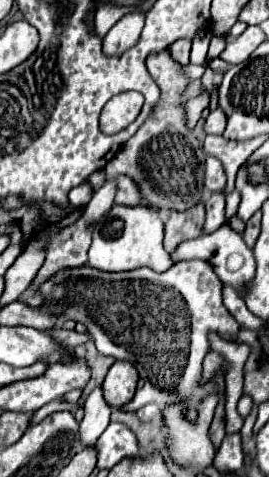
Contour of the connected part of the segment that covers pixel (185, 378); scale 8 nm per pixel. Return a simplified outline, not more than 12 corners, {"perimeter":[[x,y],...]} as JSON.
{"perimeter":[[209,263],[59,271],[41,311],[83,323],[99,353],[145,385],[121,411],[191,407],[209,331],[233,335]]}

